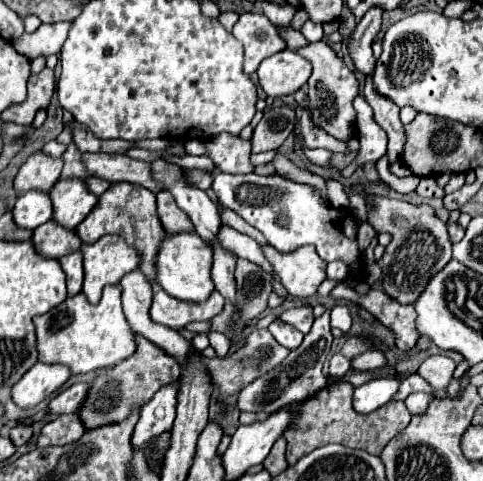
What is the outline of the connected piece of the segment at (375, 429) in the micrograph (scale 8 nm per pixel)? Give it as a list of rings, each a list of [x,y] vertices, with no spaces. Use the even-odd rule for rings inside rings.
[[[334,381],[334,383],[328,383],[324,389],[320,389],[314,397],[304,401],[298,421],[294,421],[294,427],[284,433],[288,441],[288,449],[286,449],[288,465],[294,465],[300,457],[314,451],[316,447],[330,445],[330,443],[340,443],[352,449],[364,449],[372,455],[380,455],[386,443],[410,423],[412,415],[406,409],[404,401],[388,401],[374,413],[362,415],[362,413],[356,413],[352,407],[352,393],[354,393],[352,383]]]

